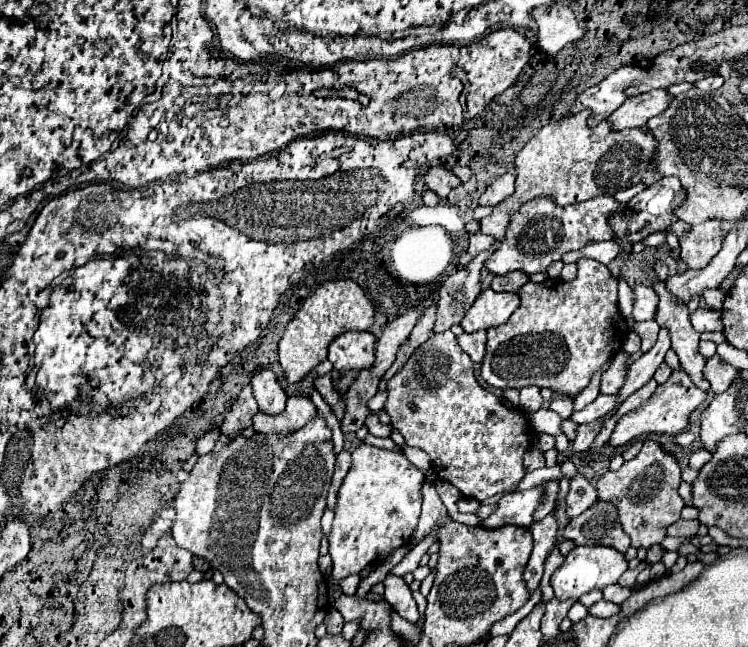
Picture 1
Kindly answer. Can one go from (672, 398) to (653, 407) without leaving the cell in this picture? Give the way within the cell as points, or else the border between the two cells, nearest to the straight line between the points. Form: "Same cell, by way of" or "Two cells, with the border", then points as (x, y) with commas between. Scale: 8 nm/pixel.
Same cell, by way of (662, 401)

